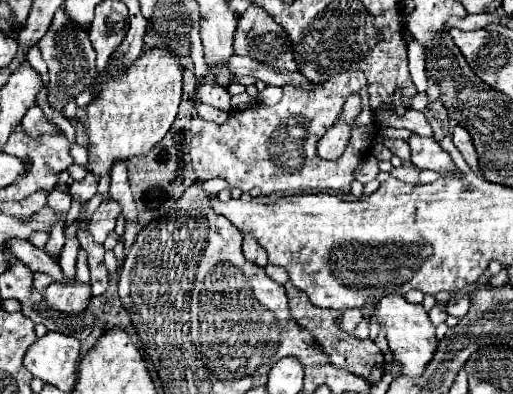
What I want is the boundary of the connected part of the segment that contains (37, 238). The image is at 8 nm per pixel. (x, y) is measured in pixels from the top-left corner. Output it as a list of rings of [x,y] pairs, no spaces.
[[[40,232],[40,234],[32,234],[30,238],[28,238],[28,242],[30,244],[34,244],[36,248],[40,248],[40,250],[44,250],[48,256],[52,256],[56,262],[58,262],[58,258],[60,258],[60,254],[50,254],[48,250],[46,250],[46,242],[48,242],[48,238],[50,238],[50,232]]]

